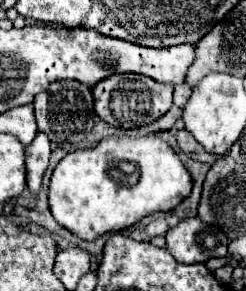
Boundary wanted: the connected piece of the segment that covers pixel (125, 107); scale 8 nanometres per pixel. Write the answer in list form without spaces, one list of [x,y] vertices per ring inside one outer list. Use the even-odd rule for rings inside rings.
[[[114,74],[104,80],[100,80],[94,88],[94,110],[96,114],[118,128],[140,128],[154,120],[158,120],[162,114],[166,114],[172,106],[172,84],[160,84],[148,76],[126,76],[126,74]]]

